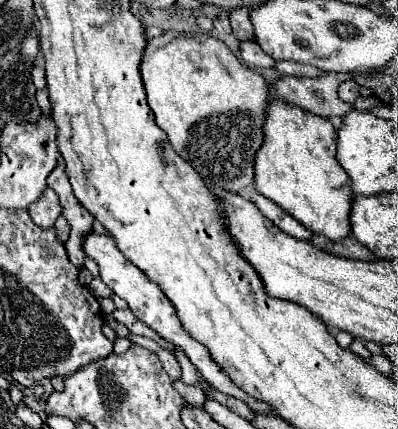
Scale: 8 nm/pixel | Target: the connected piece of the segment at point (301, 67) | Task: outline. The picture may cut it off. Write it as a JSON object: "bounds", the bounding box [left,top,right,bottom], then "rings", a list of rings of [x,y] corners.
{"bounds":[274,62,324,76],"rings":[[[276,62],[274,68],[280,74],[296,74],[296,76],[318,76],[318,74],[324,74],[318,68],[312,68],[312,66],[306,66],[306,64],[298,64],[298,62]]]}

